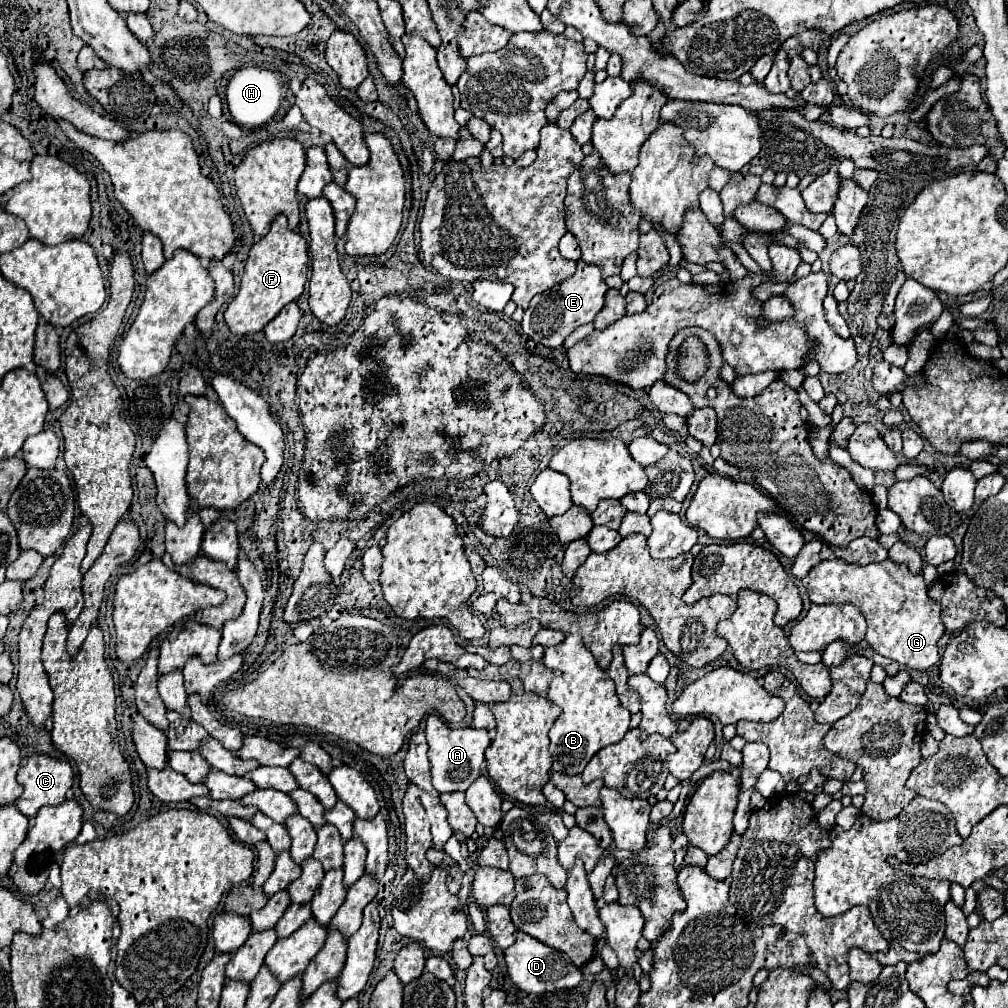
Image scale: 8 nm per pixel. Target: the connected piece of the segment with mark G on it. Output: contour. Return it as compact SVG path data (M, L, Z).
M842 558L822 560L820 564L816 564L808 572L808 596L814 604L828 604L828 602L836 602L836 604L838 602L852 602L852 604L856 604L868 620L868 630L866 630L864 640L868 642L868 646L874 652L878 652L886 658L892 658L898 664L912 668L912 670L930 670L938 664L938 660L940 660L938 640L944 634L944 626L940 622L940 604L928 598L923 576L912 574L904 562L896 564L888 558L888 560L876 562L876 564L856 566L856 564L850 564Z

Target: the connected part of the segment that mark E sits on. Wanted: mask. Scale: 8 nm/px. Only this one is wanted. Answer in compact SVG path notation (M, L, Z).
M578 262L576 274L558 284L556 288L542 292L538 296L532 298L530 308L524 312L524 320L522 320L522 332L534 340L536 344L542 344L546 348L560 348L564 338L576 330L580 324L588 324L594 320L594 316L598 314L598 310L604 304L604 294L606 294L608 286L602 280L600 268L594 264L586 264L586 262Z

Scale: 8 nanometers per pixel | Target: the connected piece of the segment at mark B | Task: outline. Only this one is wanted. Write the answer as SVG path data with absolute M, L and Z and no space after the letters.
M570 634L562 644L546 648L544 664L562 672L560 678L552 680L548 690L548 700L562 708L560 718L550 728L550 752L554 758L552 770L568 776L580 774L598 750L624 738L630 724L630 712L618 702L614 682L598 668L580 634Z

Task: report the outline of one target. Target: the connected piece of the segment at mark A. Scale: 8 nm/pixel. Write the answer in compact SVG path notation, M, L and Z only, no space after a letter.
M430 716L426 722L426 740L428 740L428 756L432 762L432 784L438 792L466 792L466 788L484 774L484 750L490 746L490 736L486 730L476 730L476 728L460 728L460 730L450 730L438 716Z

